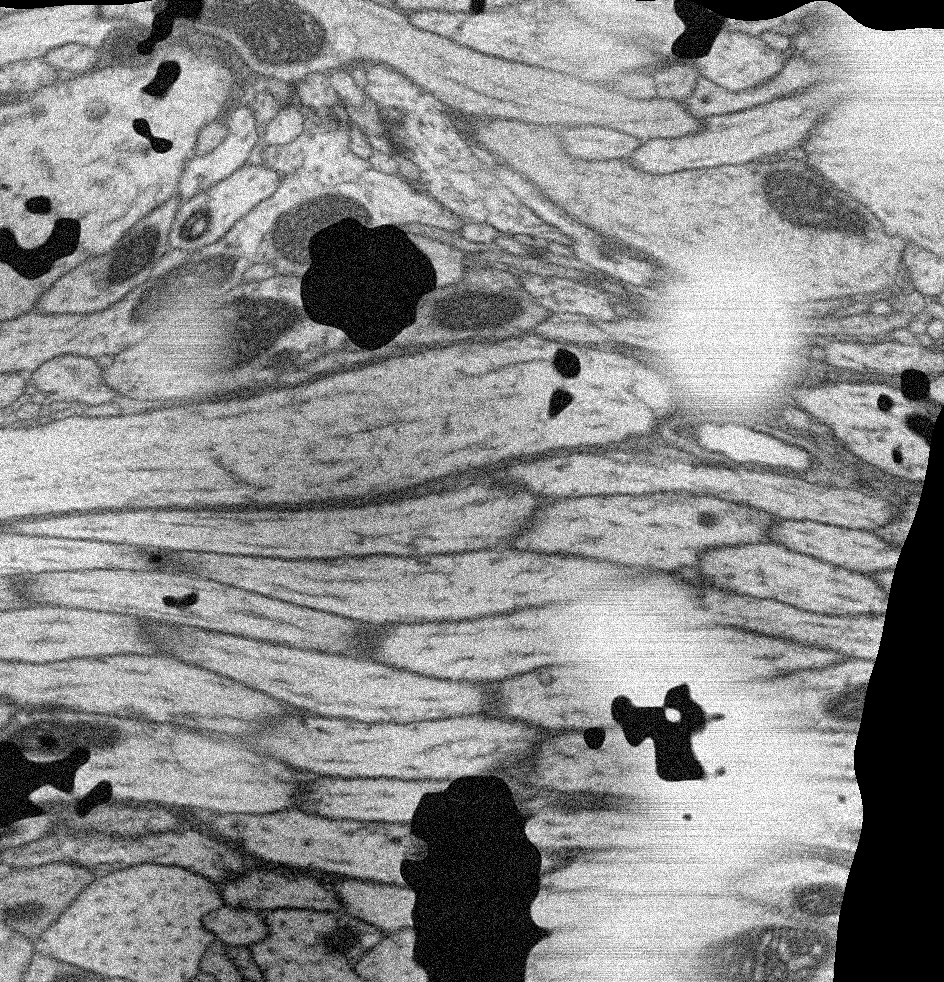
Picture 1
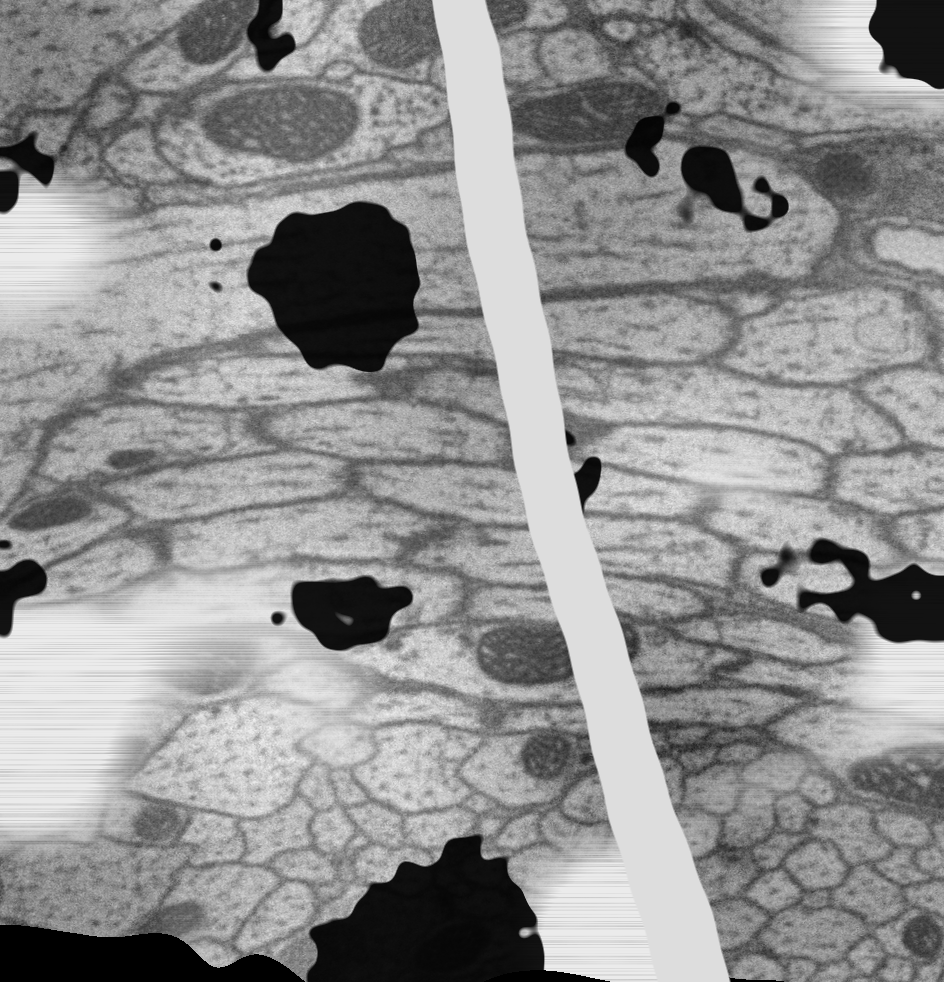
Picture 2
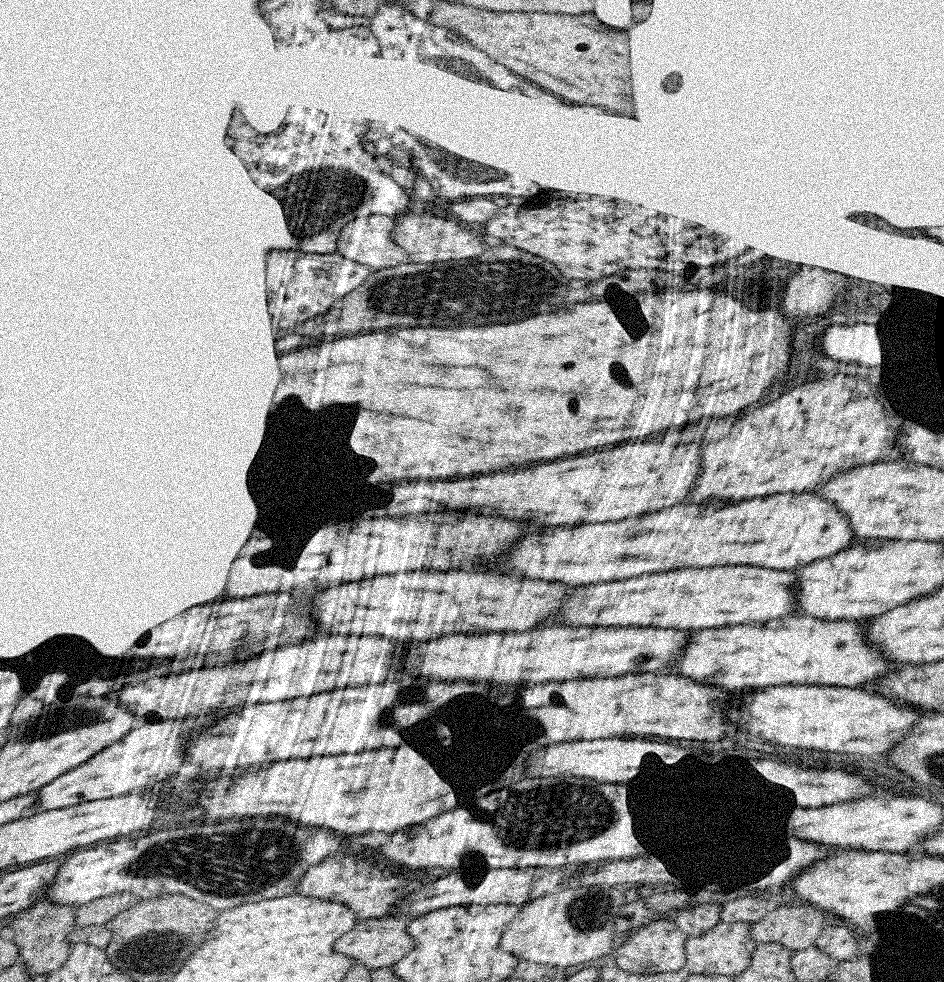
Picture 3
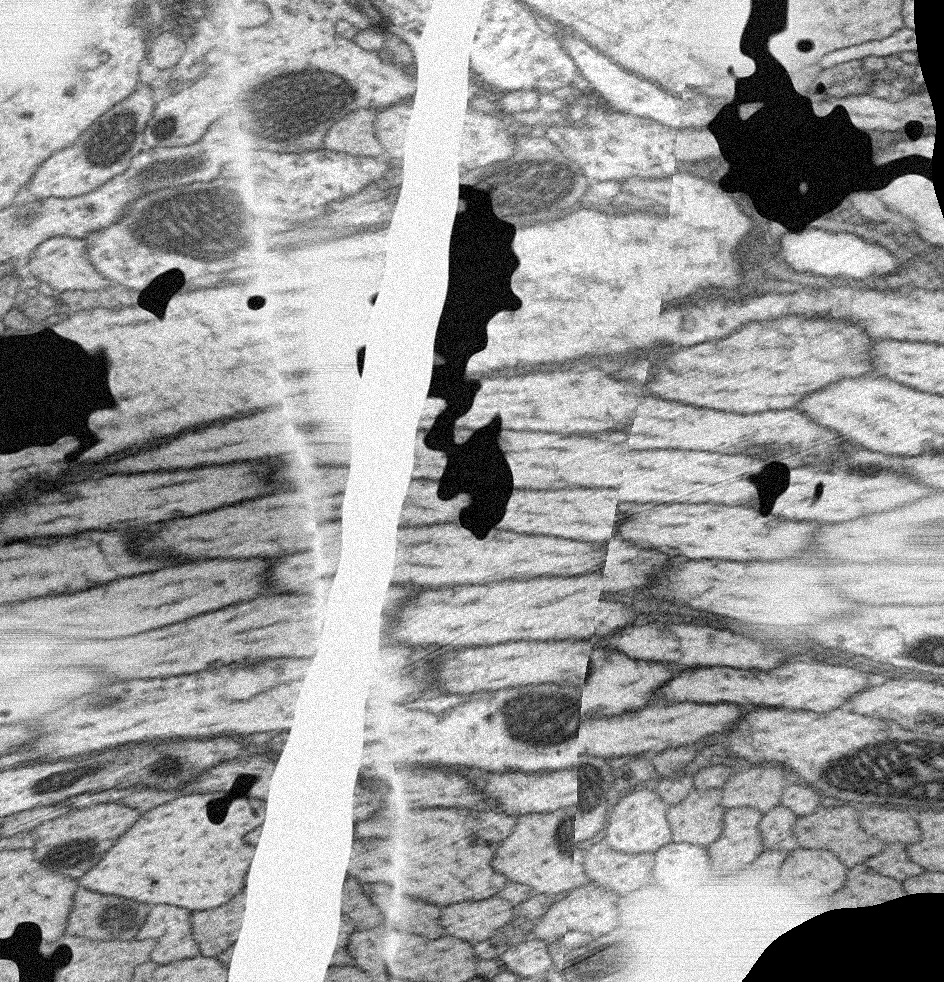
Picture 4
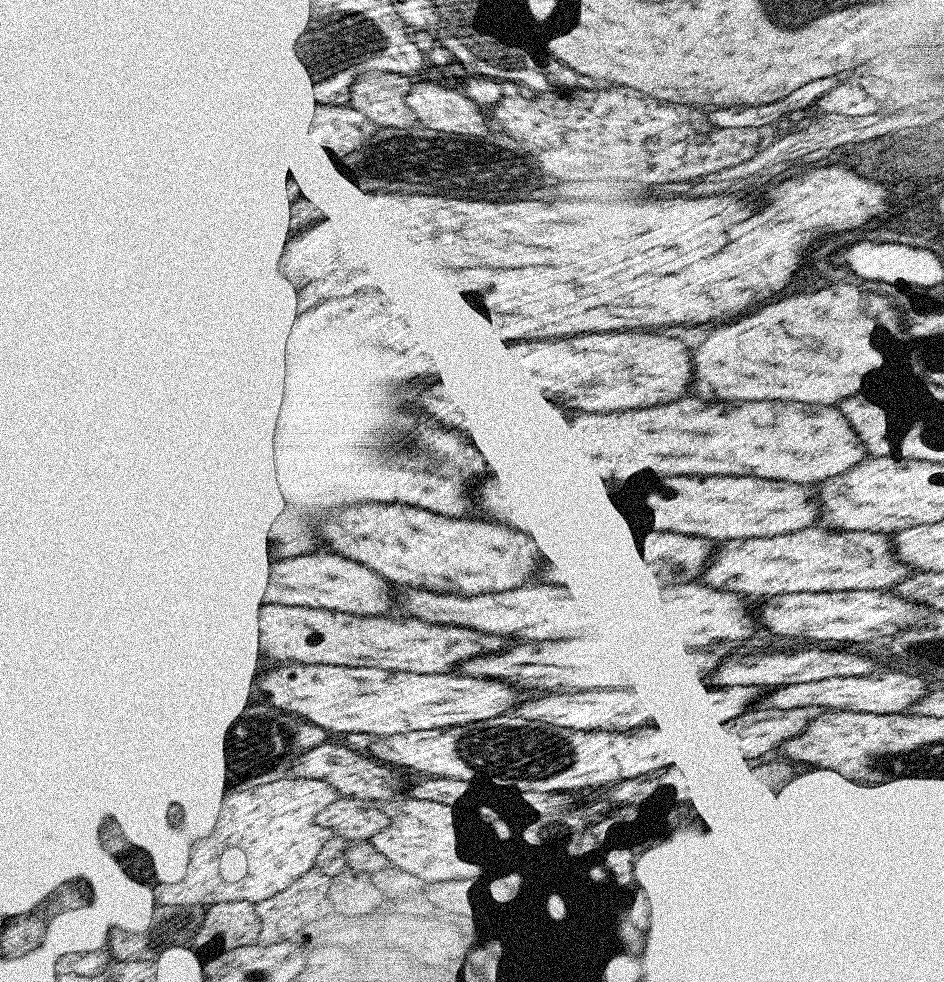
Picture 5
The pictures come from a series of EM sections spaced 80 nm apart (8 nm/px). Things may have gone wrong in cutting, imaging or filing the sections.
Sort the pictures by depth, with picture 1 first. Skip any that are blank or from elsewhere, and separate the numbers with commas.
1, 4, 2, 3, 5

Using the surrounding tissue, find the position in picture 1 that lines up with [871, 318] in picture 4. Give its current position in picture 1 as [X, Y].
[805, 507]

